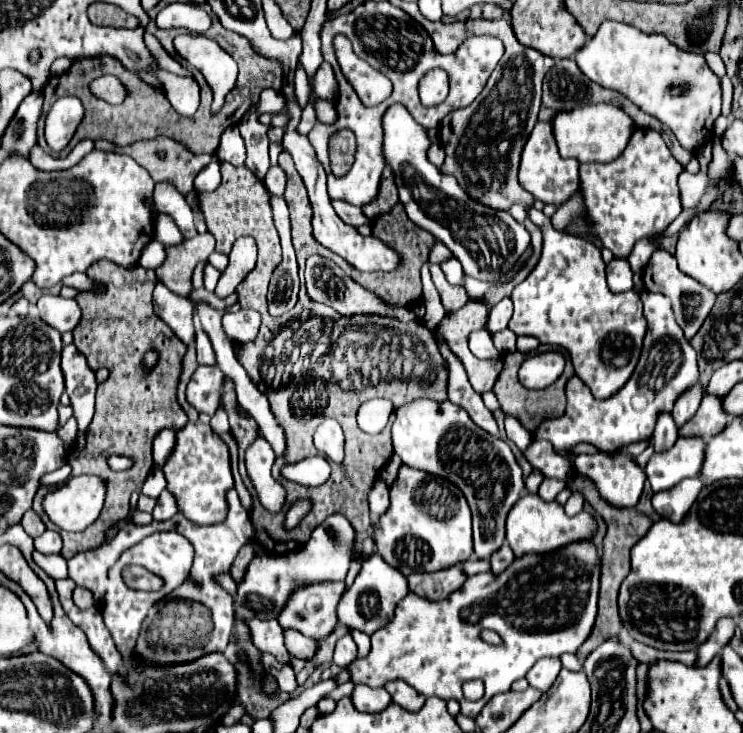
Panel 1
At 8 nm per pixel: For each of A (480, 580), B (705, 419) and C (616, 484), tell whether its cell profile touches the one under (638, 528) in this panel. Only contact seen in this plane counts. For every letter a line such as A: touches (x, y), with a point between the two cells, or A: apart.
A: touches (597, 601)
B: apart
C: touches (599, 493)

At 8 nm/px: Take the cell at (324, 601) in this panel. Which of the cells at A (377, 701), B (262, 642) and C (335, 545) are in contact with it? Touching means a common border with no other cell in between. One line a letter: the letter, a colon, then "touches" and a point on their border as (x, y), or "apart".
A: apart
B: touches (279, 624)
C: touches (307, 586)

